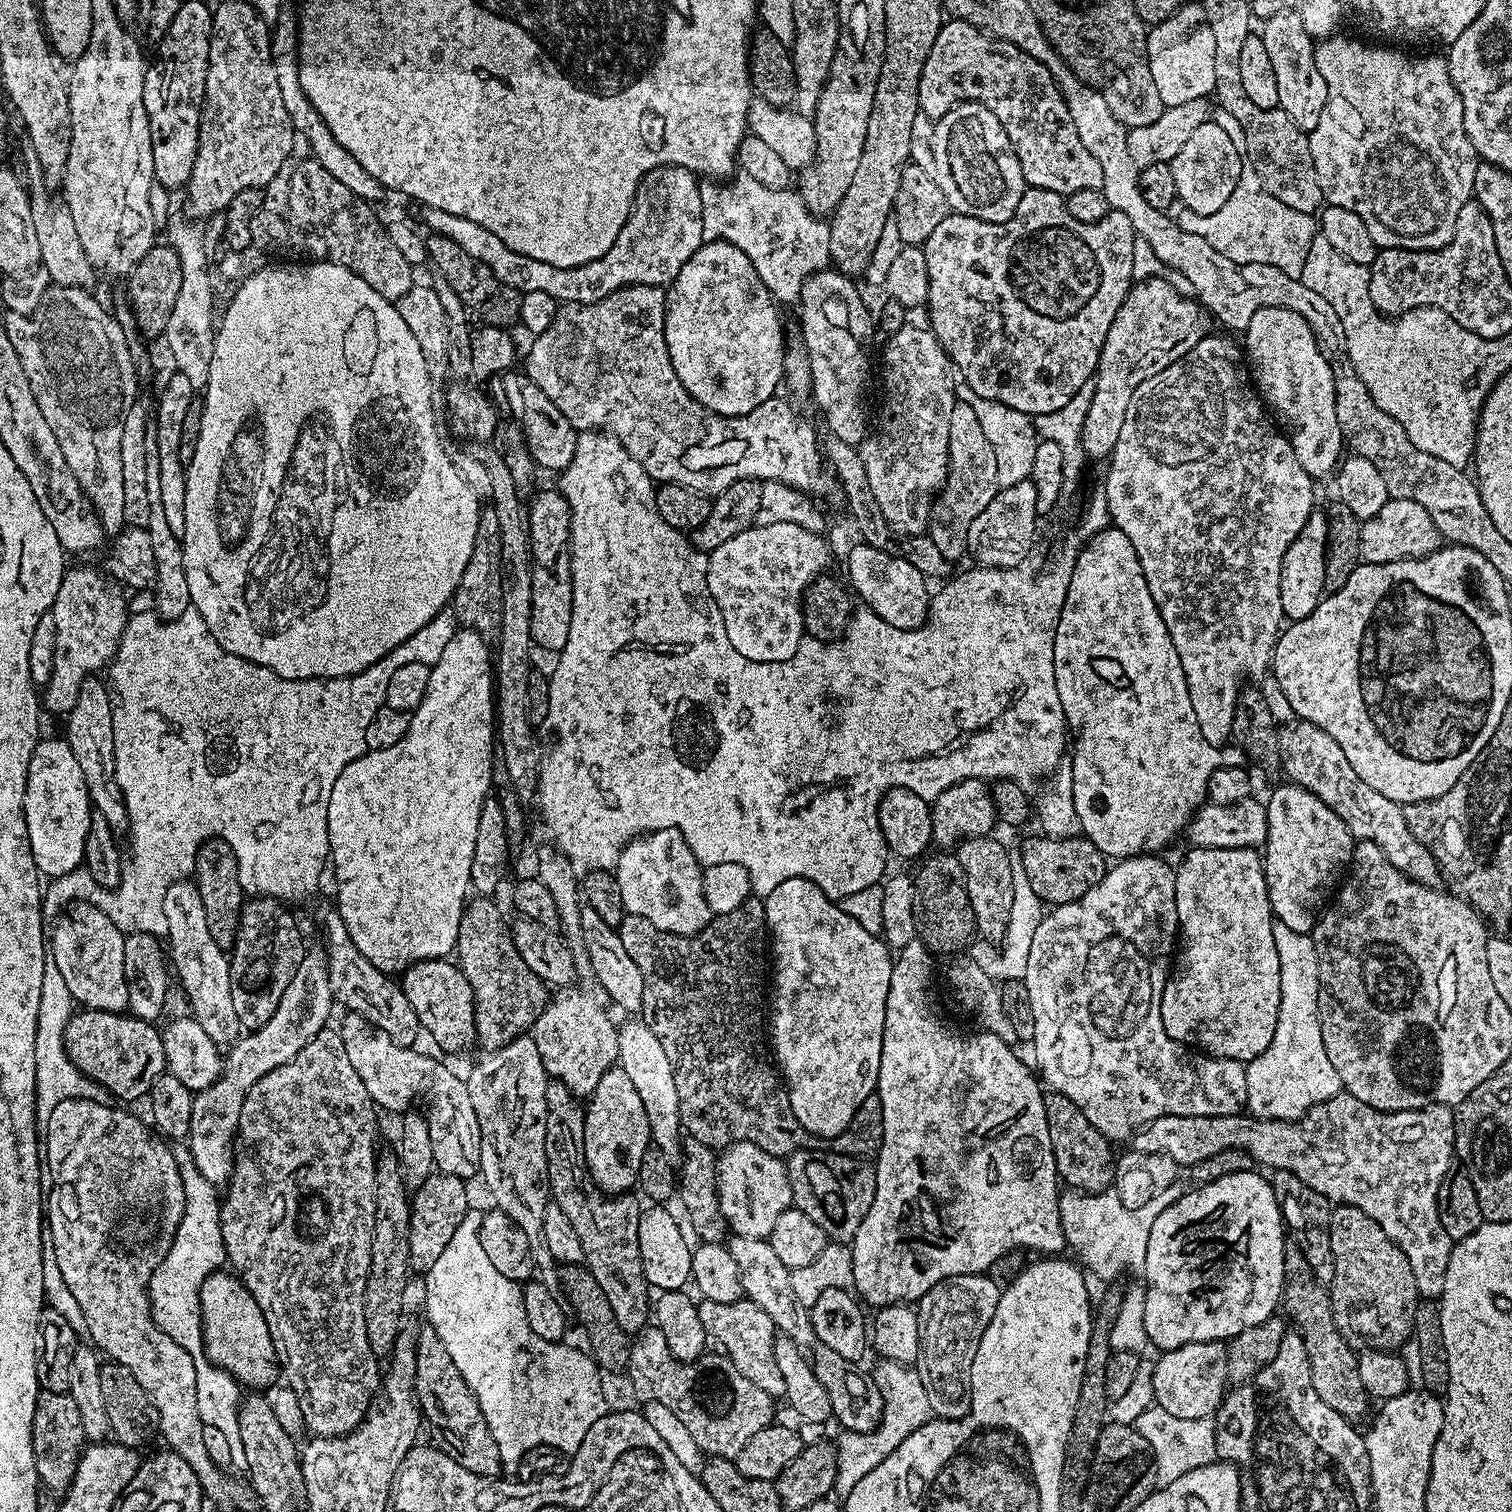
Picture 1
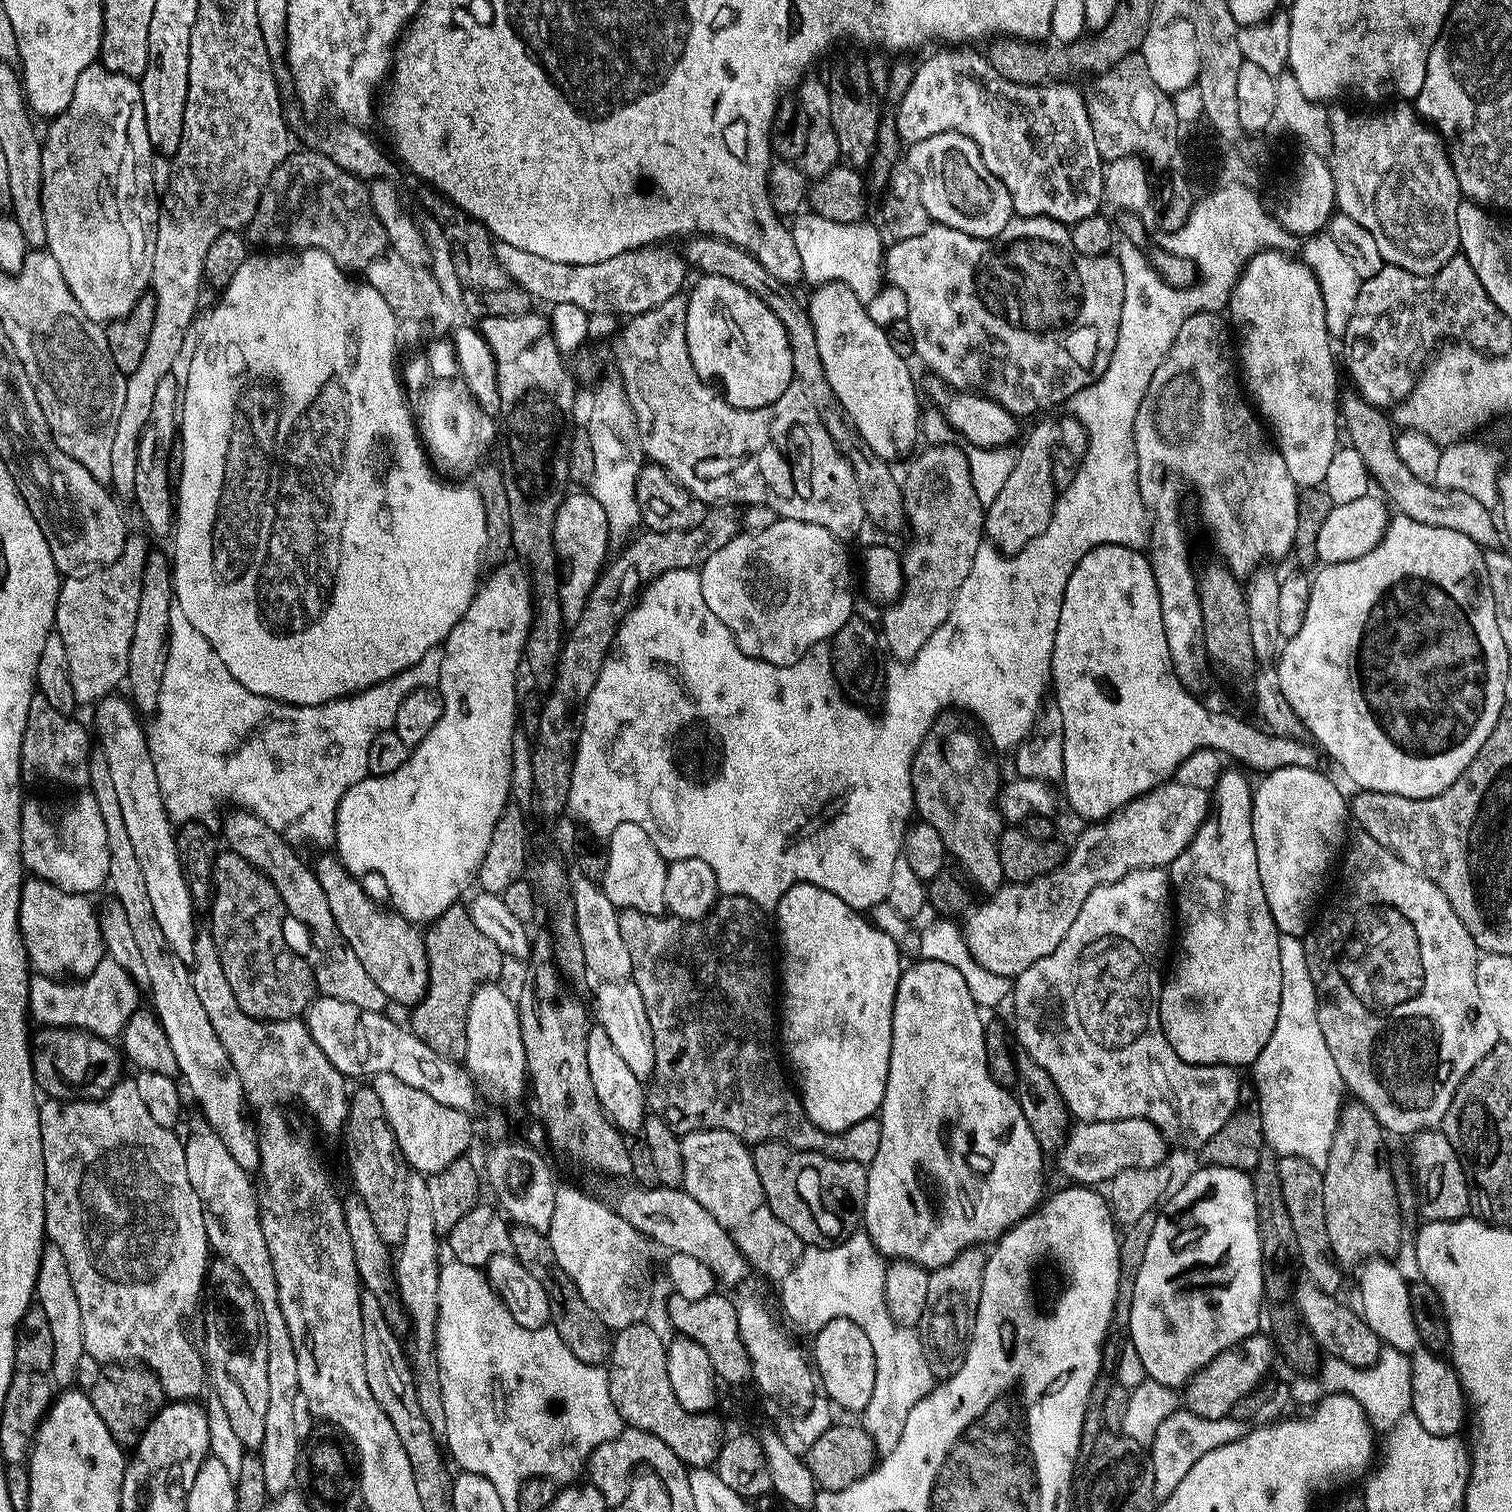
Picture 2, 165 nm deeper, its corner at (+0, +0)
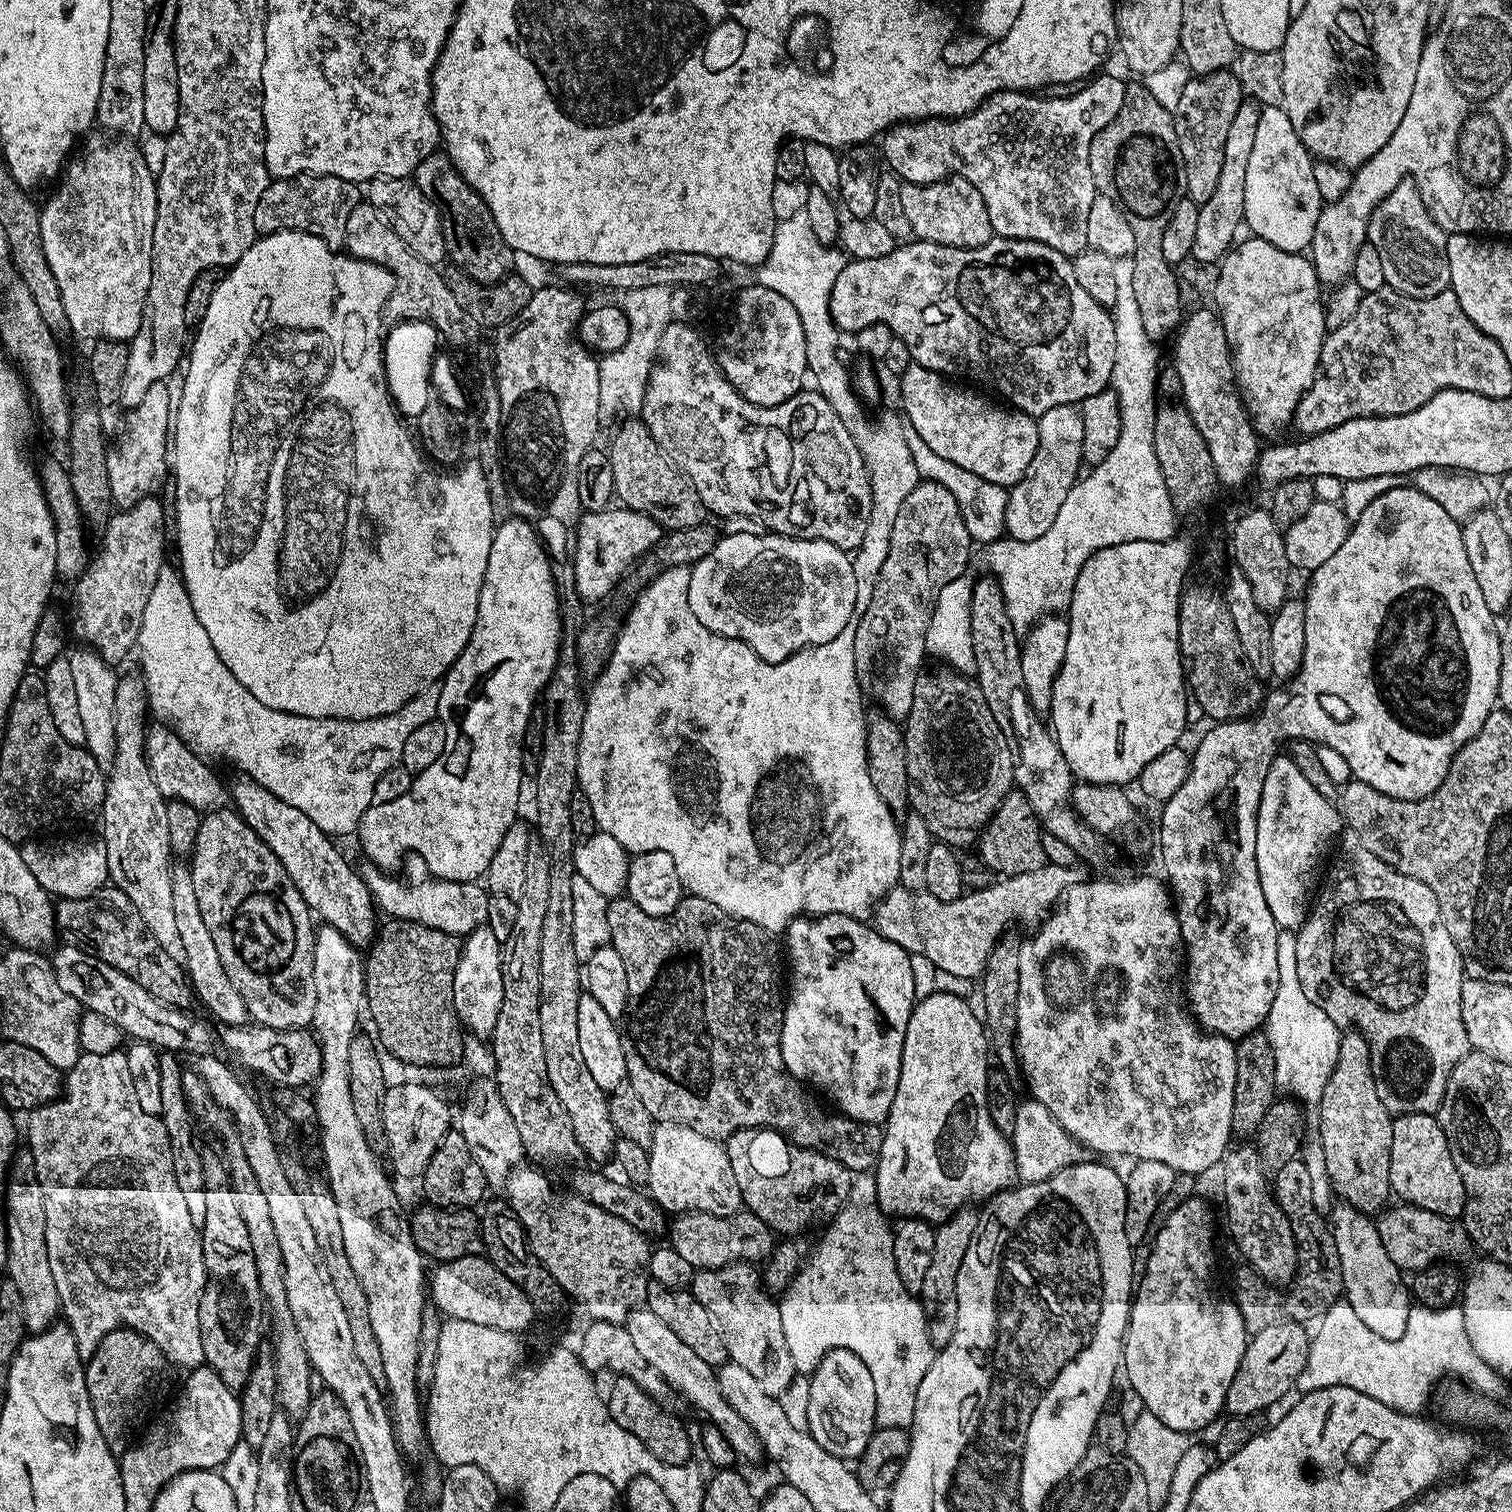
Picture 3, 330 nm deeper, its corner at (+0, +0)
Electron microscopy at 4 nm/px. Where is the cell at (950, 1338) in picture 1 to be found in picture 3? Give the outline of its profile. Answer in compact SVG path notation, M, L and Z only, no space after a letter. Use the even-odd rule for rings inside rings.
M969 1206L960 1209L955 1216L943 1221L936 1228L934 1250L930 1254L930 1267L928 1267L926 1278L922 1282L922 1290L919 1293L927 1311L930 1313L928 1337L933 1349L939 1350L946 1347L950 1338L956 1332L958 1270L962 1270L962 1258L966 1258L966 1250L970 1250L972 1241L976 1238L976 1233L980 1231L981 1219L981 1213L975 1207Z

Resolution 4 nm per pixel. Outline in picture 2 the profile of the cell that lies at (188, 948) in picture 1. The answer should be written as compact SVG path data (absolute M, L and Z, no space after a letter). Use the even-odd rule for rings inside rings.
M105 696L96 702L92 725L94 736L97 741L100 740L100 755L106 758L106 766L110 766L110 779L118 794L122 819L126 822L128 837L134 845L134 854L138 854L138 863L142 865L142 878L146 878L146 890L150 894L150 906L154 906L154 918L158 918L158 926L166 942L170 942L170 950L188 962L192 959L196 941L198 913L182 874L176 849L176 833L164 808L158 774L154 774L147 731L138 722L140 718L135 707L125 697L122 699L119 696Z

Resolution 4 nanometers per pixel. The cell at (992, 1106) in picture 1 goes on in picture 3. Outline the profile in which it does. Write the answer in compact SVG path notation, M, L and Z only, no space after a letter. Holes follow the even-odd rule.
M952 992L921 995L906 1026L898 1086L883 1125L882 1150L874 1169L878 1202L889 1217L926 1220L936 1226L960 1209L975 1205L975 1200L987 1202L1017 1183L1016 1159L1009 1137L999 1132L987 1109L989 1069L990 1045L977 1009L975 1012Z

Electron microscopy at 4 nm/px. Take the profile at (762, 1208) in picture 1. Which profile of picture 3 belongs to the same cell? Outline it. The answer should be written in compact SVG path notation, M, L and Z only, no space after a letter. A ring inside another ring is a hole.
M657 1123L648 1157L650 1178L646 1188L651 1199L655 1200L665 1213L683 1214L697 1211L728 1216L741 1211L738 1178L734 1178L734 1166L730 1166L727 1147L721 1141L706 1138L681 1124Z

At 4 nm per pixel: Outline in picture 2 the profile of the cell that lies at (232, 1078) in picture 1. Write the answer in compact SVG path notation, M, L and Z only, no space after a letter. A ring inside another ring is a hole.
M199 1122L192 1128L188 1140L183 1141L186 1154L186 1175L190 1177L190 1186L194 1186L194 1194L204 1207L204 1221L206 1222L206 1238L209 1249L219 1259L230 1262L238 1274L254 1290L254 1298L260 1307L260 1316L264 1319L264 1333L266 1334L266 1379L268 1379L268 1408L266 1410L266 1434L262 1434L262 1442L258 1449L258 1455L262 1460L264 1480L269 1497L279 1498L293 1487L296 1480L296 1467L300 1461L300 1449L302 1447L302 1435L300 1436L300 1424L296 1421L296 1400L301 1399L298 1386L298 1358L294 1358L294 1342L290 1342L290 1330L286 1326L286 1318L282 1318L282 1310L278 1306L278 1282L274 1278L274 1262L270 1258L270 1250L266 1246L266 1234L262 1234L260 1225L260 1209L258 1192L252 1189L252 1180L249 1171L238 1162L234 1162L234 1154L226 1150L226 1142L218 1138L218 1134L212 1131L212 1127L206 1122Z

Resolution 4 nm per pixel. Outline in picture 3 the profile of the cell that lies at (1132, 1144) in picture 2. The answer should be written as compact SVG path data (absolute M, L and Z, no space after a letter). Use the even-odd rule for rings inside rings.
M1031 1098L1021 1099L1015 1115L1015 1127L1010 1137L1012 1153L1016 1159L1016 1179L1020 1184L1037 1184L1049 1180L1054 1174L1083 1164L1090 1153L1084 1145L1078 1143L1069 1132L1042 1106L1042 1102Z

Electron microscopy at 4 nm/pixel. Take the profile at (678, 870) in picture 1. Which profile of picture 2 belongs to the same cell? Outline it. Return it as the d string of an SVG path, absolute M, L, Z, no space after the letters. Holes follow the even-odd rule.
M622 822L607 837L606 849L609 862L602 879L602 887L606 898L617 908L633 908L642 914L665 915L664 895L666 894L666 874L668 864L666 856L656 847L656 841L647 828L634 822Z

